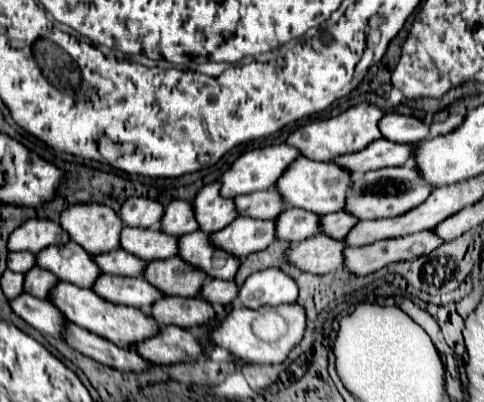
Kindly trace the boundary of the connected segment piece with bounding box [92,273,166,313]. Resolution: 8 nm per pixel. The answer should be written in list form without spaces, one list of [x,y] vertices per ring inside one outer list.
[[[100,275],[96,285],[92,287],[100,297],[118,303],[132,305],[148,313],[154,301],[166,297],[160,289],[154,289],[144,277],[116,277],[116,275]]]

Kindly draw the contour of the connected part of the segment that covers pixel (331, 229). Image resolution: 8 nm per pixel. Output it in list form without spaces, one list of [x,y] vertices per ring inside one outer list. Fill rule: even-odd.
[[[338,211],[320,217],[320,231],[334,237],[334,239],[344,239],[348,235],[348,229],[352,229],[358,223],[354,215],[348,215],[348,211]]]

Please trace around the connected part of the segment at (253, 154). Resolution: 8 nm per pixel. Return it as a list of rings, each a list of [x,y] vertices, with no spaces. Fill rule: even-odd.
[[[288,143],[246,151],[222,175],[222,195],[234,199],[236,195],[270,189],[298,157],[300,151],[288,147]]]

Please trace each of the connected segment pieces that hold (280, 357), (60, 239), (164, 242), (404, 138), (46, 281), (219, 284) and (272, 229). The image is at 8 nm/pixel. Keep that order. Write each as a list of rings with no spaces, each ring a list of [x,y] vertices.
[[[282,303],[276,307],[232,309],[230,315],[210,333],[214,345],[226,347],[232,355],[240,359],[250,359],[254,363],[284,363],[288,353],[302,341],[306,331],[306,311],[300,303]]]
[[[30,219],[20,225],[8,239],[10,251],[32,251],[38,253],[46,247],[60,247],[70,241],[70,235],[54,221],[48,219]]]
[[[124,227],[120,235],[120,247],[128,253],[144,259],[144,261],[156,261],[156,259],[170,259],[176,255],[176,247],[180,237],[172,237],[164,231],[156,229],[136,229],[136,227]]]
[[[386,113],[380,121],[380,131],[384,139],[390,139],[396,143],[420,143],[428,139],[430,121],[414,115]]]
[[[32,267],[32,271],[26,273],[24,289],[26,289],[26,293],[30,293],[38,299],[46,299],[48,291],[52,291],[52,287],[56,287],[56,283],[58,283],[56,275],[52,275],[50,271],[44,271],[42,267]]]
[[[208,279],[200,293],[208,303],[212,305],[228,305],[236,301],[238,285],[236,281],[224,281],[224,279]]]
[[[240,217],[228,227],[210,235],[214,245],[236,255],[246,257],[254,251],[262,251],[276,241],[276,221],[274,219],[248,219]]]

